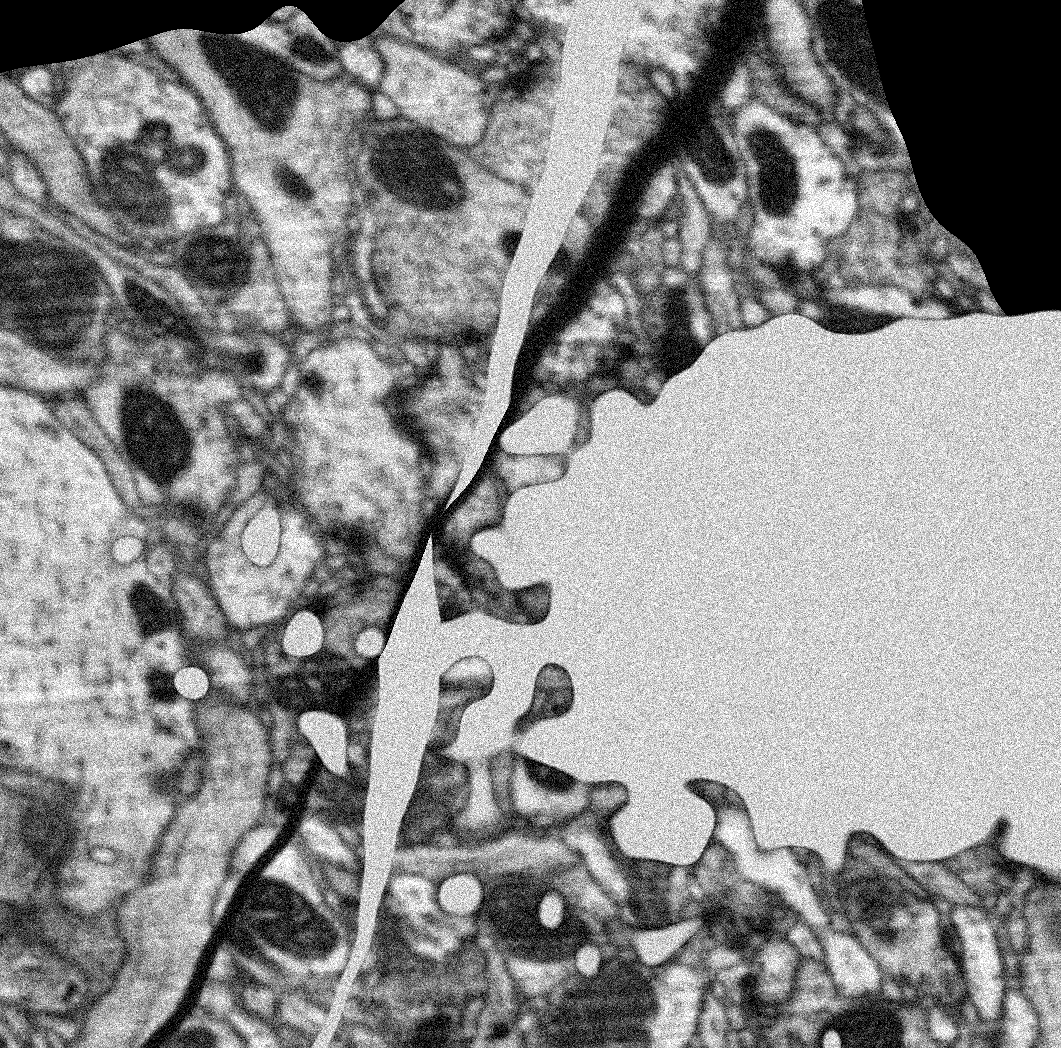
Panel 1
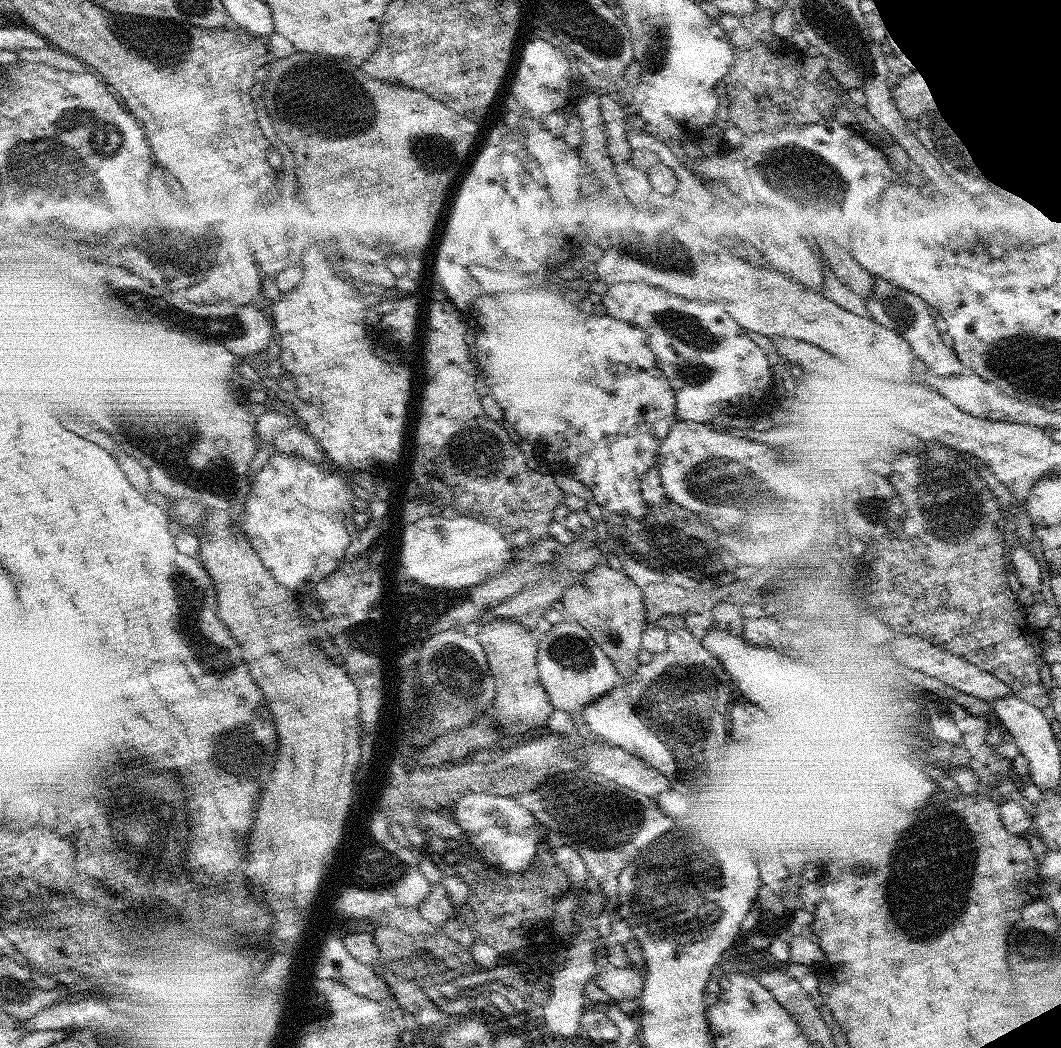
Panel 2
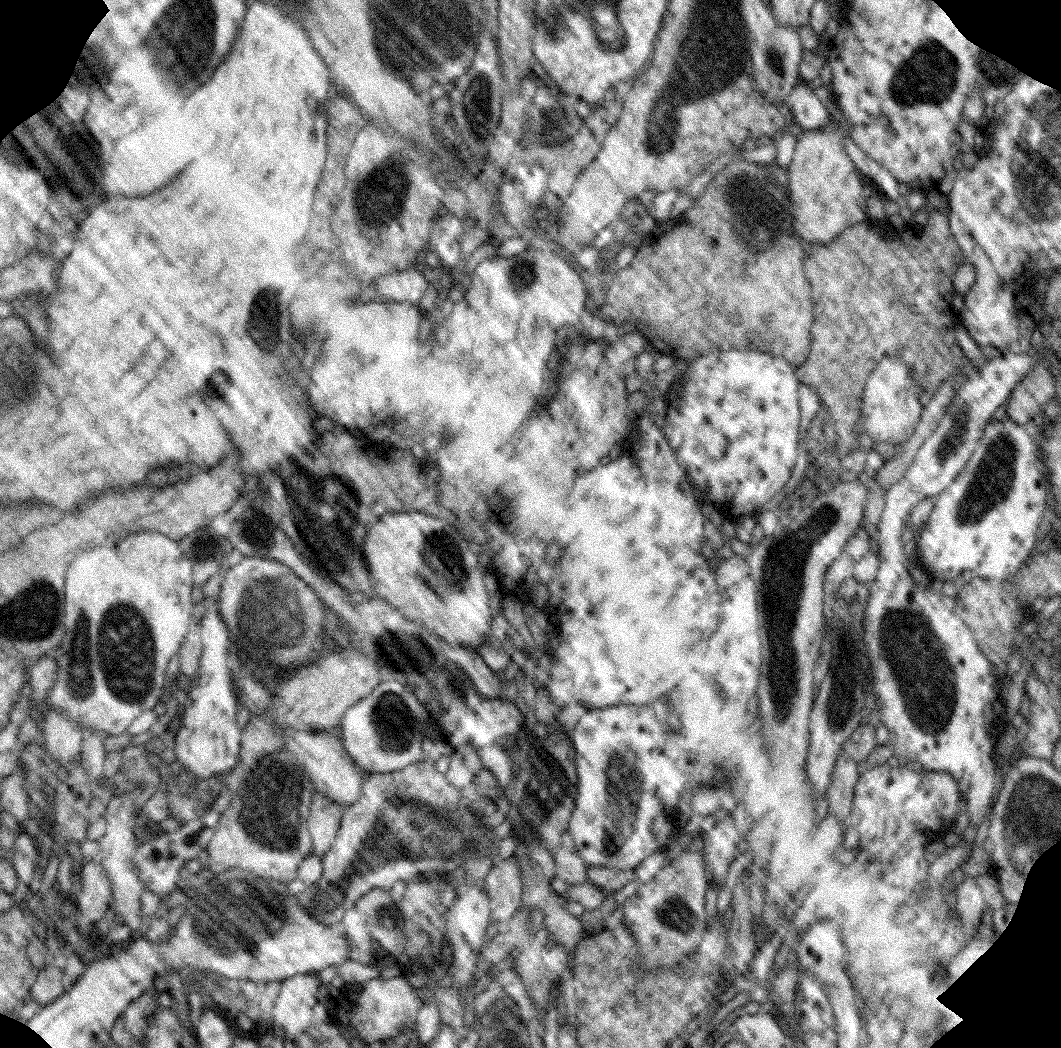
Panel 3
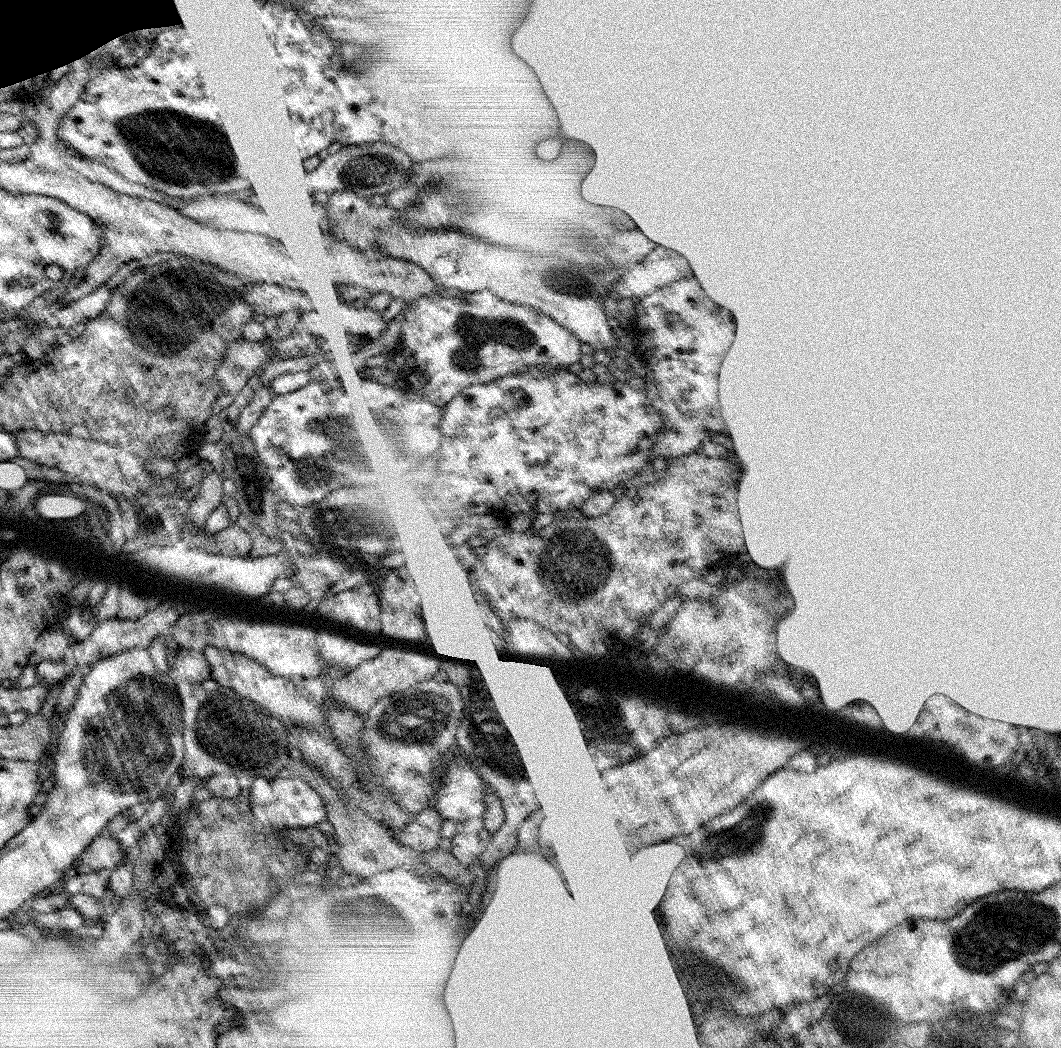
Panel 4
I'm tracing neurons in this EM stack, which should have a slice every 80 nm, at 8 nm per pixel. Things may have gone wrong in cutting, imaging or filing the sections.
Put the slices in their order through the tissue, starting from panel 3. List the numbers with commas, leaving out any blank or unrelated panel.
3, 1, 2, 4

